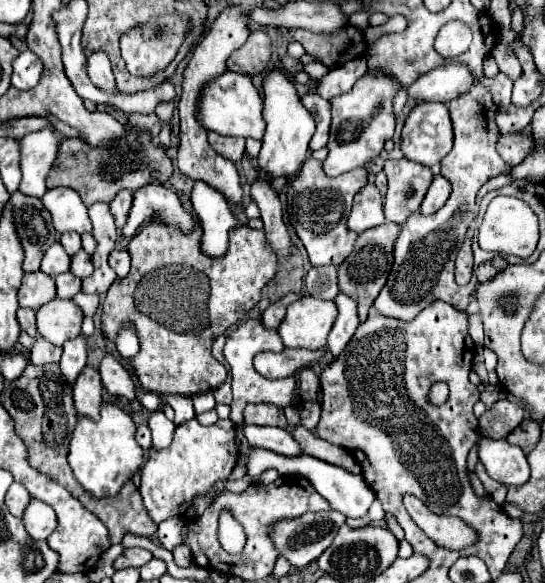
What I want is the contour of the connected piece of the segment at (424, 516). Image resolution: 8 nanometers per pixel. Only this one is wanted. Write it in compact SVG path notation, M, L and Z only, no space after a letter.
M405 494L405 506L411 518L415 518L415 524L439 546L461 550L475 542L475 532L465 522L453 516L433 516L419 498Z

